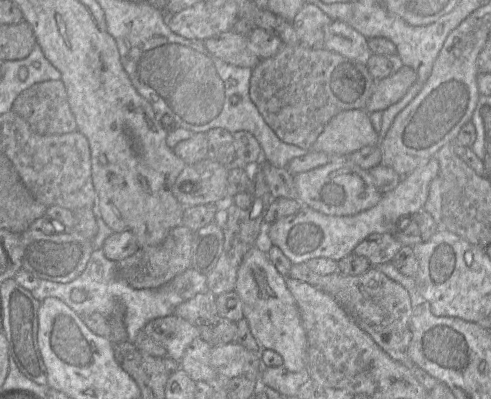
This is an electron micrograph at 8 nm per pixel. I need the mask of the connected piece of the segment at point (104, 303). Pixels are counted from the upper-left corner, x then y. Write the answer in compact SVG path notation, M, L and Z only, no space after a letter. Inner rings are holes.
M98 210L96 211L96 223L98 232L92 239L93 252L84 271L76 279L68 283L57 283L41 279L38 286L31 291L32 296L36 300L42 302L48 297L60 299L79 316L91 313L99 313L103 316L109 316L115 309L116 304L120 304L124 307L125 311L124 325L127 332L127 341L134 343L138 333L148 322L157 318L173 315L175 308L178 305L193 298L197 294L208 291L207 275L192 268L188 268L182 274L174 277L169 283L159 288L135 289L131 287L125 280L118 276L117 262L109 260L104 255L102 246L105 239L109 237L113 231L100 217ZM94 263L98 263L101 267L101 281L94 281L90 277L90 271ZM74 289L79 289L85 292L86 299L83 302L77 303L72 301L70 295Z

